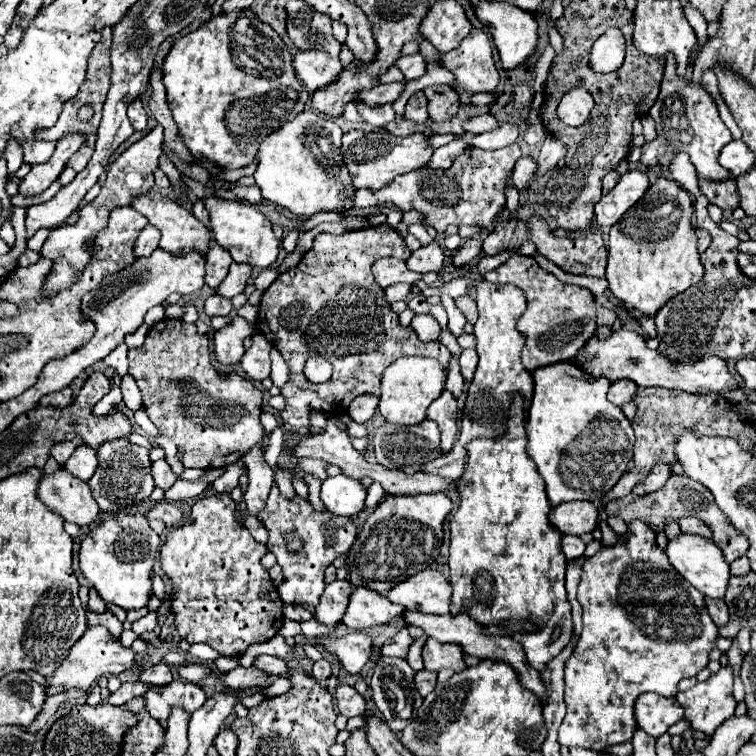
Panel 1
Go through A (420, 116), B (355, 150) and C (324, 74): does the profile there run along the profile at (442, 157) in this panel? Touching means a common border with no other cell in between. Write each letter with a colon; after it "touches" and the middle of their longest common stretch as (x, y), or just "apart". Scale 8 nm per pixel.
A: apart
B: touches (430, 158)
C: apart

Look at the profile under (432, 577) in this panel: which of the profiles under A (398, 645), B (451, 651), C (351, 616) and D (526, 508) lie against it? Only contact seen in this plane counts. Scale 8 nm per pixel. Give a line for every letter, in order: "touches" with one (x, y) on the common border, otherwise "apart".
A: apart
B: apart
C: touches (395, 602)
D: touches (451, 595)

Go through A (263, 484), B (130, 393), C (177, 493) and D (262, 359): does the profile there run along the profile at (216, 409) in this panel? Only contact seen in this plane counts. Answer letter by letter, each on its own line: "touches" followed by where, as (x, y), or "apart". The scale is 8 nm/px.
A: touches (252, 446)
B: touches (137, 388)
C: touches (213, 468)
D: touches (248, 378)

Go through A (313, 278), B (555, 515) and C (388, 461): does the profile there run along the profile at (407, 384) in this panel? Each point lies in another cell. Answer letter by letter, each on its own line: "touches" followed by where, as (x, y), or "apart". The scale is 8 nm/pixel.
A: touches (406, 356)
B: apart
C: touches (402, 424)

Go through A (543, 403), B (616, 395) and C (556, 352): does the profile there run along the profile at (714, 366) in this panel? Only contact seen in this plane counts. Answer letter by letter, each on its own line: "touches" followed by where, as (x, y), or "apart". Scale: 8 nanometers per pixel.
A: touches (599, 377)
B: touches (627, 379)
C: touches (583, 346)

